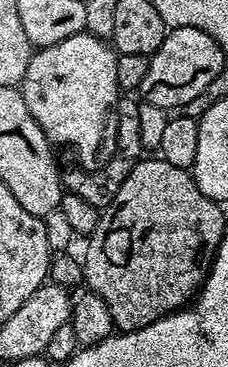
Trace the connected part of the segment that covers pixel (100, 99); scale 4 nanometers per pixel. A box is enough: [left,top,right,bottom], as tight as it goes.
[20,30,122,172]

